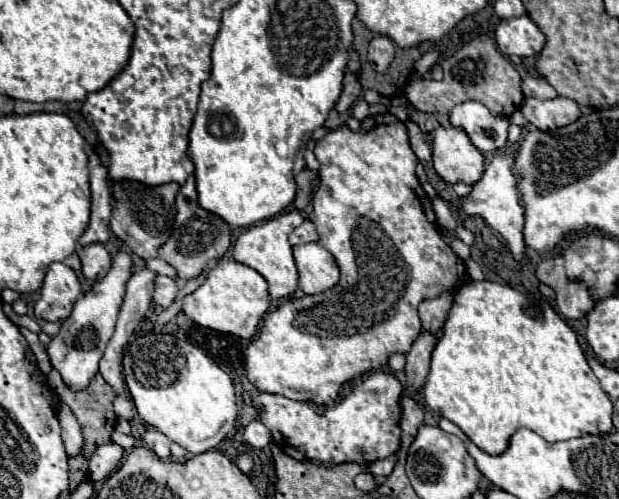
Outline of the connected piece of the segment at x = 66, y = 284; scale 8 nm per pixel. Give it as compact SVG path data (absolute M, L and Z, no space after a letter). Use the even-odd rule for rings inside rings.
M53 263L47 271L41 287L41 297L35 303L33 313L43 321L63 321L69 317L79 295L81 283L77 279L77 273L63 263Z

